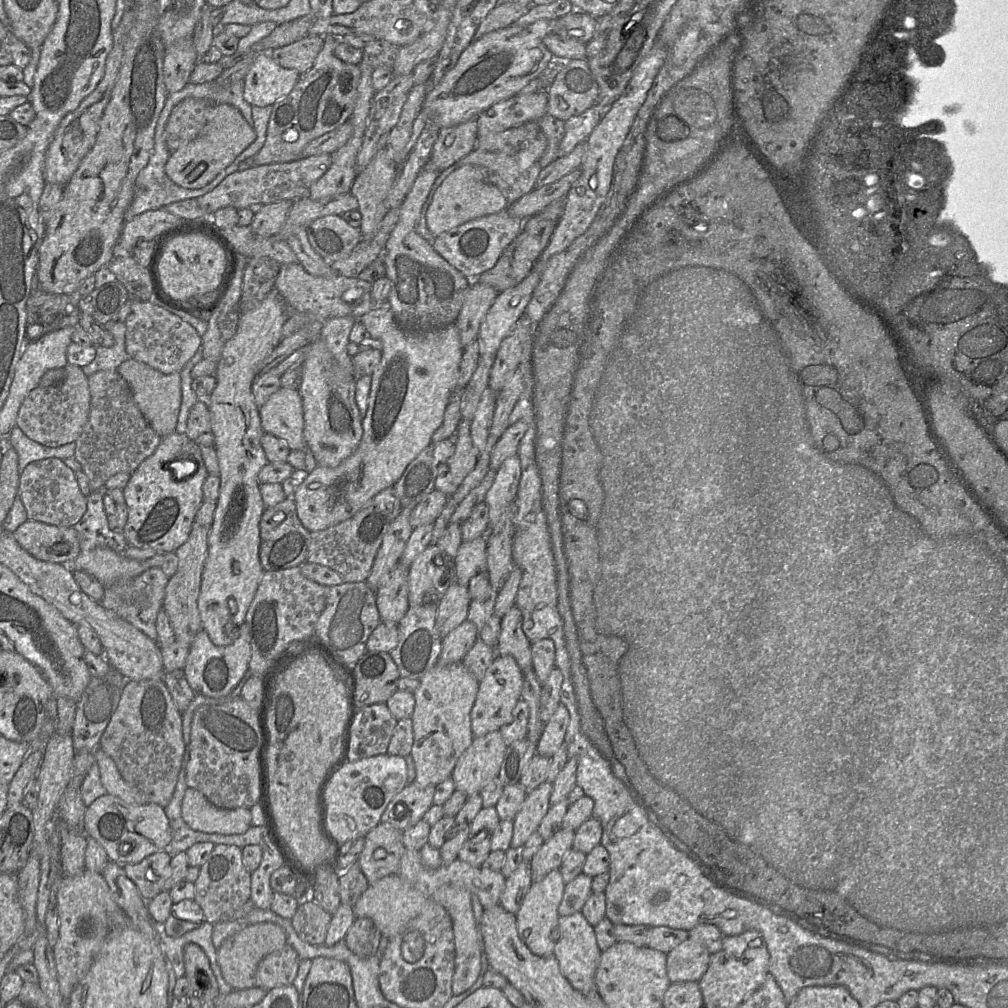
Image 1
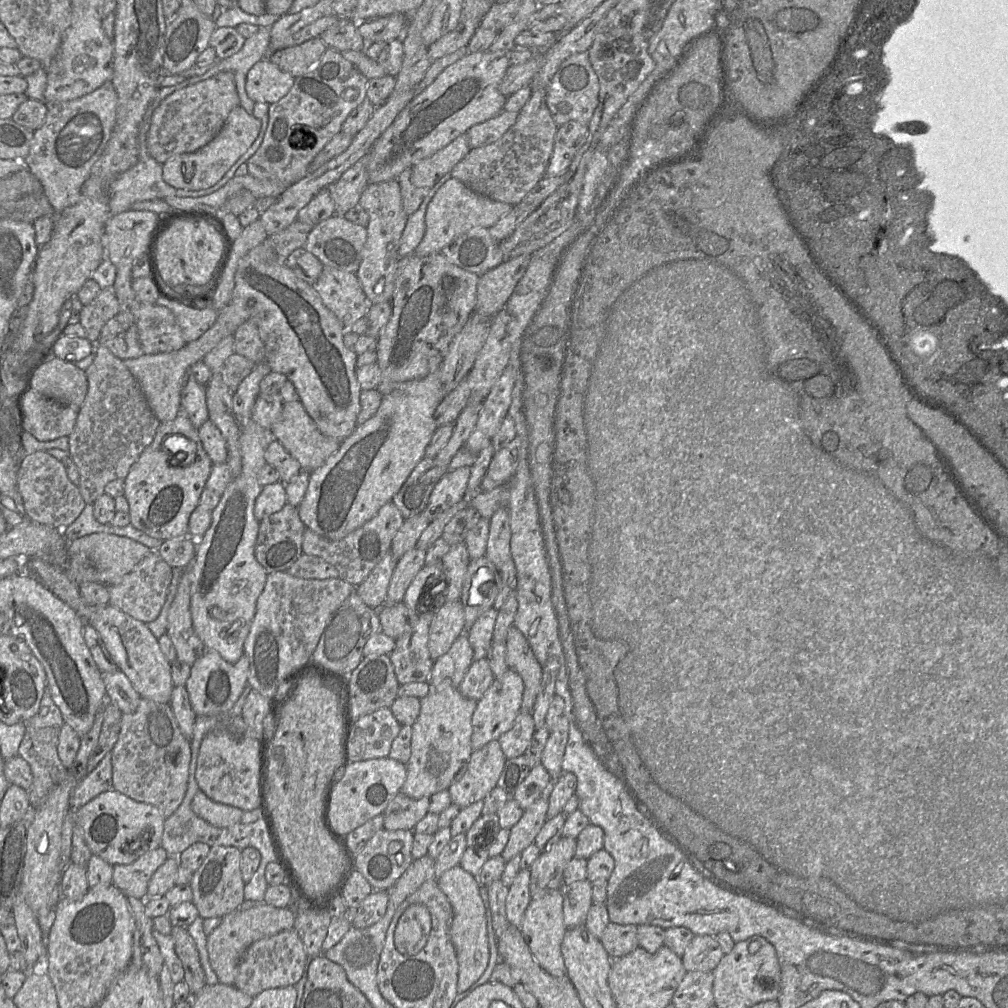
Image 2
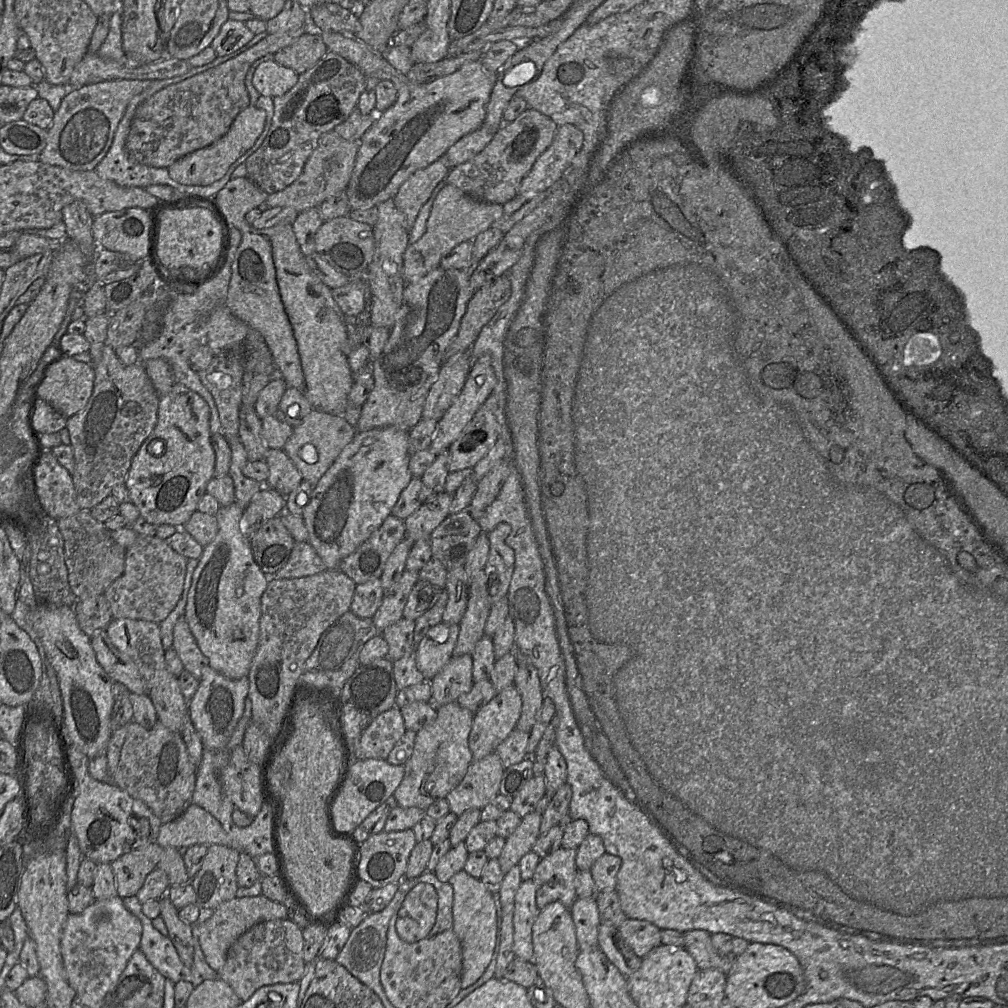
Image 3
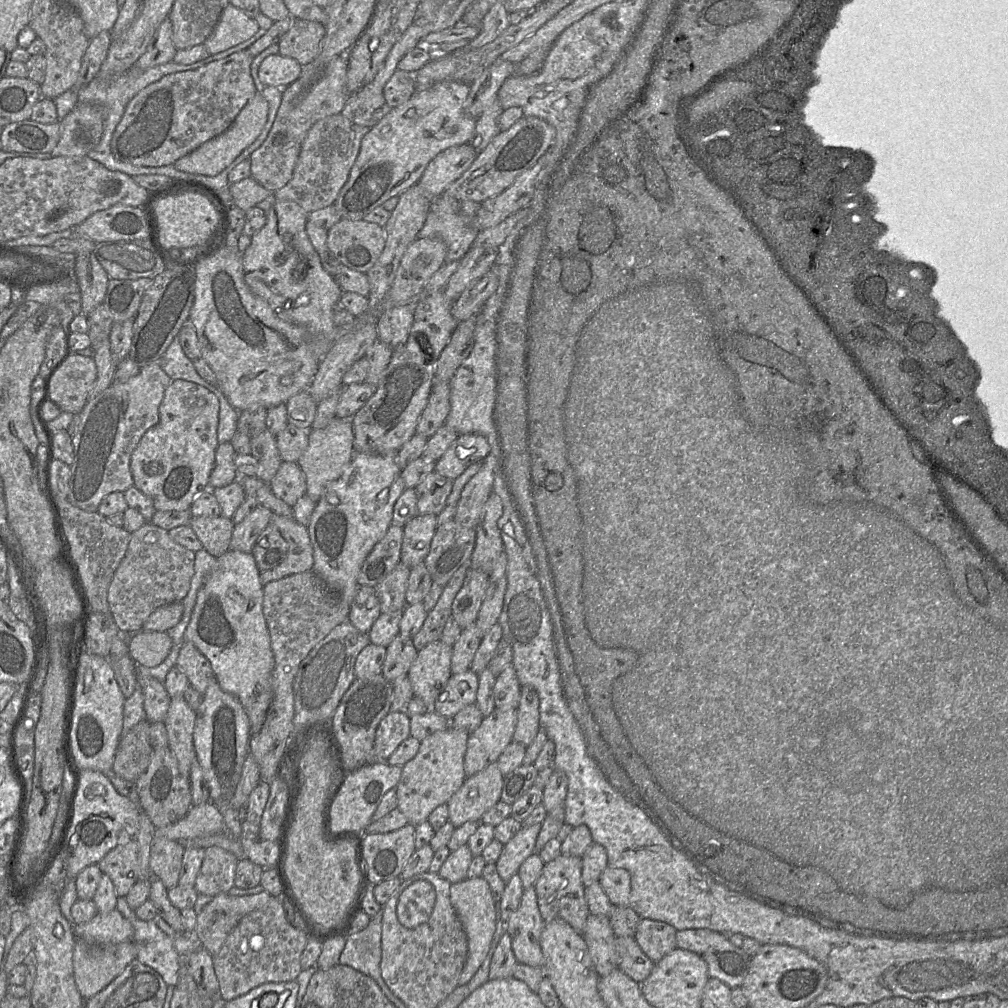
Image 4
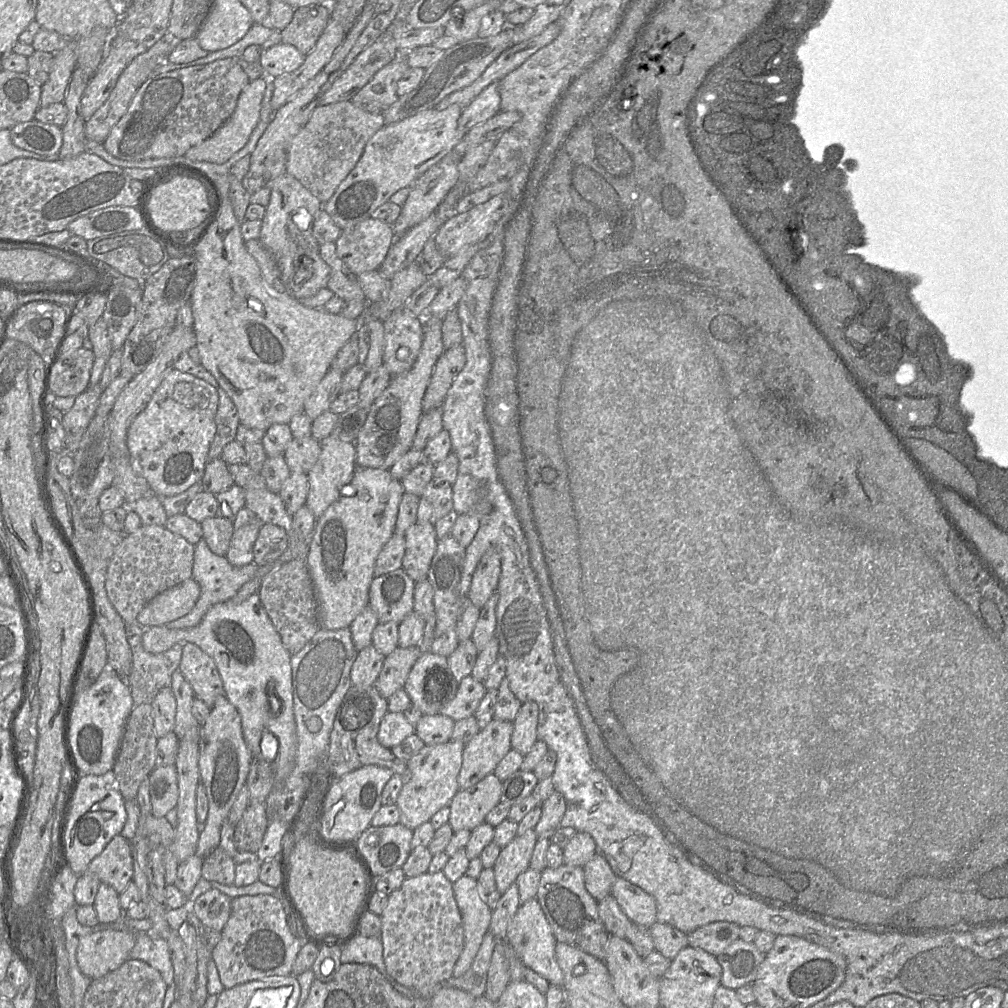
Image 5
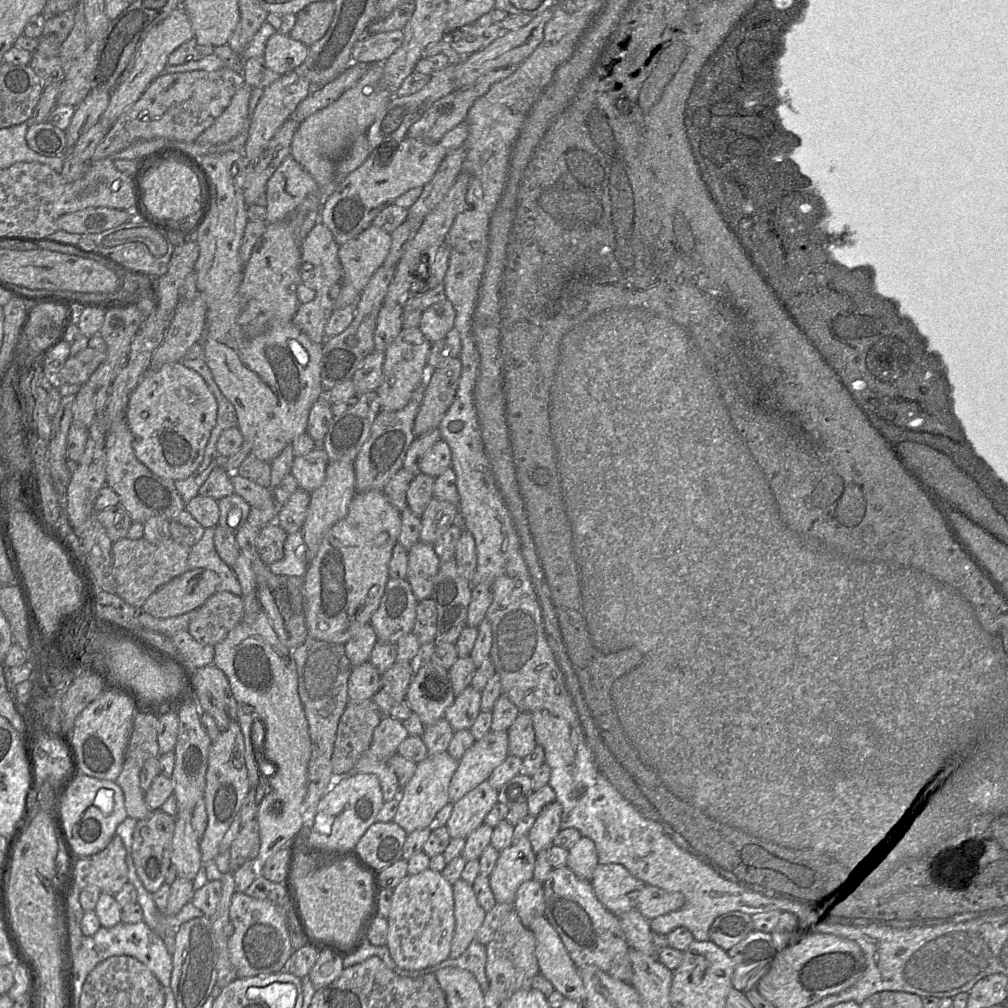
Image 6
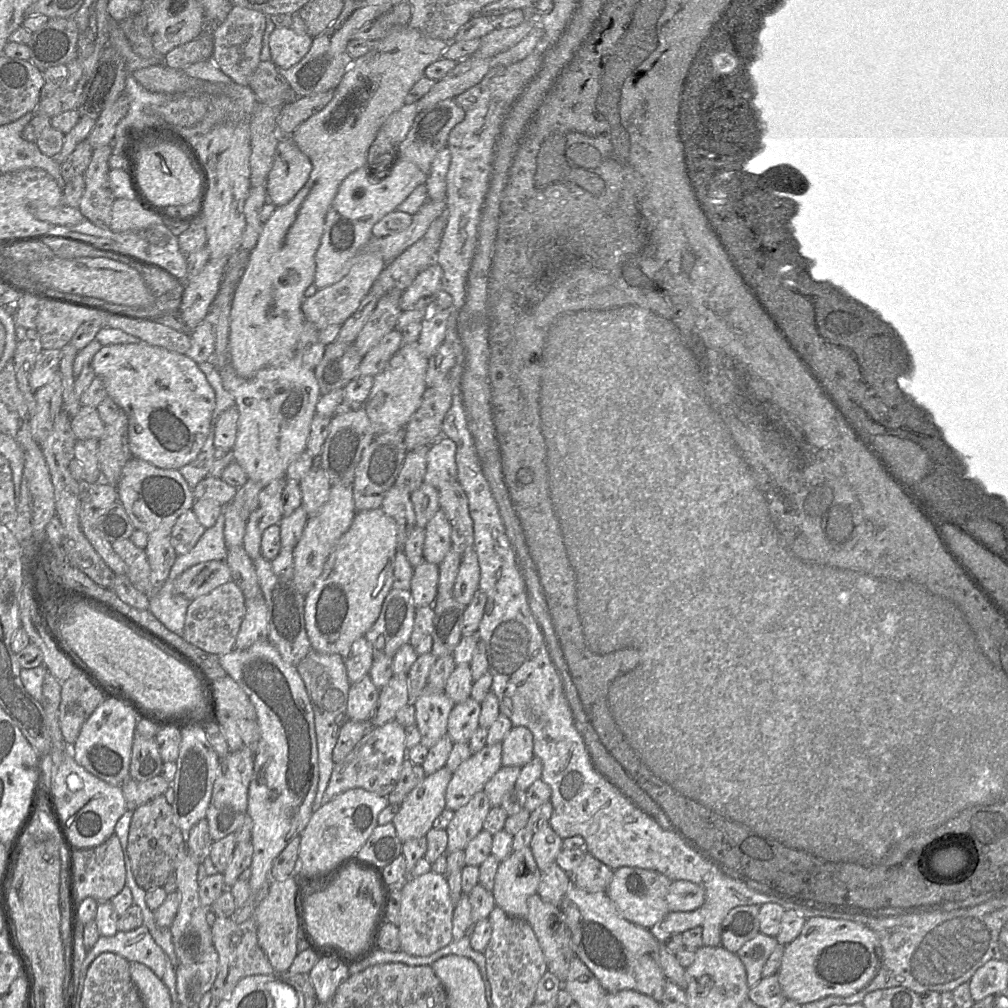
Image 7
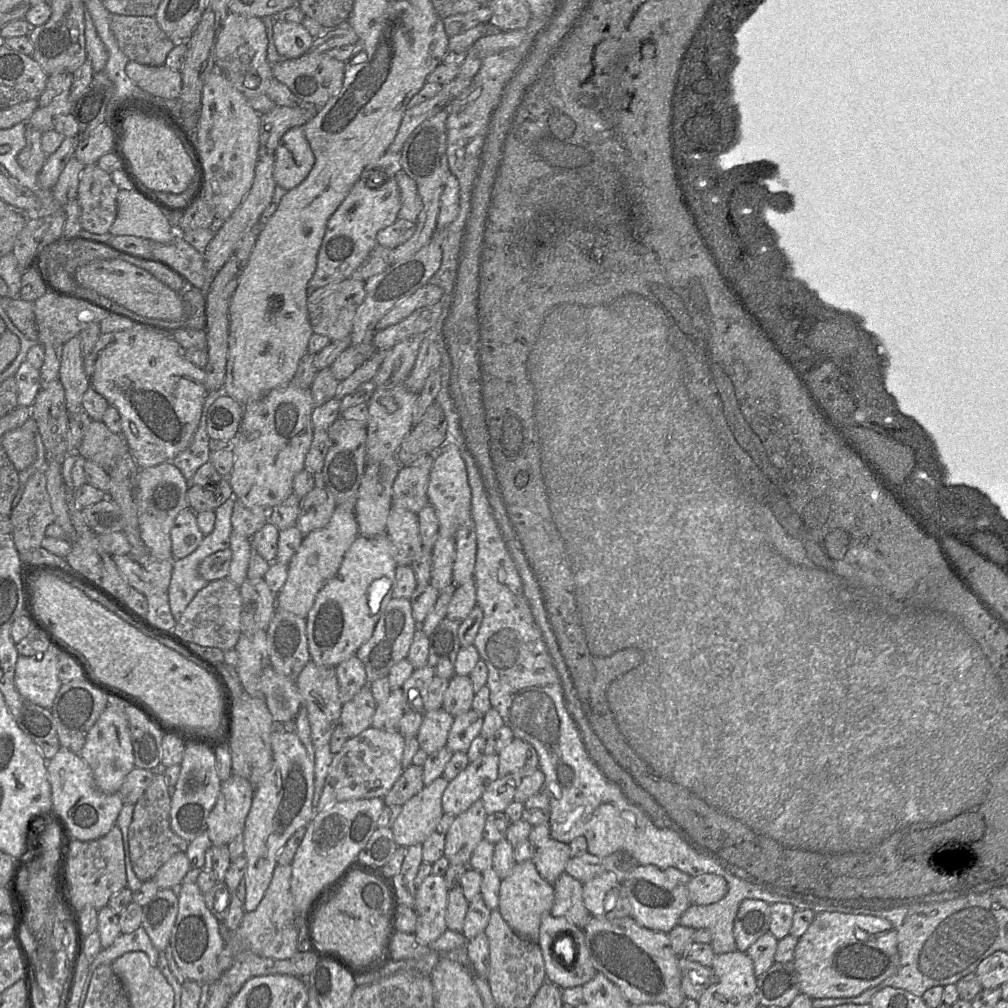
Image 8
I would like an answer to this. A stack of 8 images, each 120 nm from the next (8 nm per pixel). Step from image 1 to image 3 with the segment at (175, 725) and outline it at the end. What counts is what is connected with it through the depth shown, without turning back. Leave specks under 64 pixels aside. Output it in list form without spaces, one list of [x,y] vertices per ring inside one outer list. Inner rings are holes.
[[[159,720],[150,729],[132,721],[128,724],[112,782],[133,798],[144,802],[161,823],[166,823],[181,815],[191,804],[196,770],[179,732],[168,729]]]

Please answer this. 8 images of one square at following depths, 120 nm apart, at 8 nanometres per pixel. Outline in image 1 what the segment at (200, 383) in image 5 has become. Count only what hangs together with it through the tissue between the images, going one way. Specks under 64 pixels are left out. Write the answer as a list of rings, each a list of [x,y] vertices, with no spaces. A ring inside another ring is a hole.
[[[175,431],[162,437],[155,451],[131,473],[123,489],[128,518],[122,533],[127,542],[140,549],[154,549],[158,553],[174,552],[178,549],[188,539],[195,515],[203,502],[202,487],[207,476],[208,472],[198,444],[185,433],[179,434]],[[181,454],[193,456],[196,467],[190,460],[180,459]]]

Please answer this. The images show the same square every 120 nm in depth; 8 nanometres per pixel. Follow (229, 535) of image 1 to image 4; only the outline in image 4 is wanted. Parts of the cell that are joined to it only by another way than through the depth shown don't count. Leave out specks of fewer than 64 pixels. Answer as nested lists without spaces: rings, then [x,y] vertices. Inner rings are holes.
[[[229,549],[217,557],[215,568],[199,589],[183,637],[184,641],[192,642],[209,660],[219,686],[239,700],[248,716],[251,736],[261,730],[273,699],[272,671],[275,660],[271,649],[269,630],[263,614],[263,588],[260,571],[252,553]]]

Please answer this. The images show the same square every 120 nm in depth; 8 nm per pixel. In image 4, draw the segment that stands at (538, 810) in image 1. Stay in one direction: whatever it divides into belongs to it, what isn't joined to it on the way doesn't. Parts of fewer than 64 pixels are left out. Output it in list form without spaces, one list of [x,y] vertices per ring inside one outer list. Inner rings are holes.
[[[541,824],[523,825],[518,833],[511,838],[502,849],[497,860],[496,868],[504,882],[516,873],[521,864],[535,852],[535,845]]]

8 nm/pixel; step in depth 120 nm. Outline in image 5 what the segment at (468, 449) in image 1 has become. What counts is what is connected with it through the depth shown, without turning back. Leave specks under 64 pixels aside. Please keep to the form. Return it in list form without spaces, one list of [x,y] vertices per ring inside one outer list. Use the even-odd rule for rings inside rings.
[[[415,523],[404,538],[402,569],[415,582],[426,580],[438,541],[434,525]]]

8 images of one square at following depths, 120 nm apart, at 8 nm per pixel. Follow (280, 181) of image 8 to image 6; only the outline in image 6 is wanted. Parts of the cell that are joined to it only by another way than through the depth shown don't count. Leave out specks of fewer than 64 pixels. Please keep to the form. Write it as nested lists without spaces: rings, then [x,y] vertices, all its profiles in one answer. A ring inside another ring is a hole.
[[[287,157],[267,181],[265,222],[284,220],[308,196],[318,193],[312,176],[292,157]]]

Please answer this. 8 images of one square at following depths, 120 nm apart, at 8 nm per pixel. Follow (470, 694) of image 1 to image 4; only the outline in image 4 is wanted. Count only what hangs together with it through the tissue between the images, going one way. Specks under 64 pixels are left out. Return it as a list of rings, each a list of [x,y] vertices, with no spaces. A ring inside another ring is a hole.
[[[449,726],[421,741],[415,757],[402,767],[402,775],[396,786],[397,808],[407,817],[410,824],[418,825],[428,820],[431,812],[447,804],[453,794],[467,778],[464,772],[464,757],[471,733],[465,729]]]

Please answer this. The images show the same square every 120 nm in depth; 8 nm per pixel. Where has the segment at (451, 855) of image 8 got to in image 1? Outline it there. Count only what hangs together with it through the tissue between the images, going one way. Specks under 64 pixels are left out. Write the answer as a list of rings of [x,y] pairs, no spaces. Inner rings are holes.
[[[500,731],[474,737],[471,745],[458,759],[452,772],[451,776],[456,790],[465,793],[467,796],[480,794],[480,791],[488,783],[498,777],[507,747]]]

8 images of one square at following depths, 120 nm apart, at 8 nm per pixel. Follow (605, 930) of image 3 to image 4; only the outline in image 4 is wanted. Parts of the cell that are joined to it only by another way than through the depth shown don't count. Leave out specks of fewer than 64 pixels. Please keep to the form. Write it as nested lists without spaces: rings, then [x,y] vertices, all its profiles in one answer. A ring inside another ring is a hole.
[[[616,937],[619,969],[641,984],[652,972],[655,963],[641,950],[635,938]]]

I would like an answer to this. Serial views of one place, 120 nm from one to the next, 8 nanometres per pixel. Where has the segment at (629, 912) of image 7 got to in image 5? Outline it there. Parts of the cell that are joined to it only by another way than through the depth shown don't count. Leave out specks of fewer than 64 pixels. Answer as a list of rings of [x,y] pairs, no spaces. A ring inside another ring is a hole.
[[[594,854],[584,865],[583,870],[585,887],[592,897],[599,901],[611,895],[618,877],[601,854]]]

